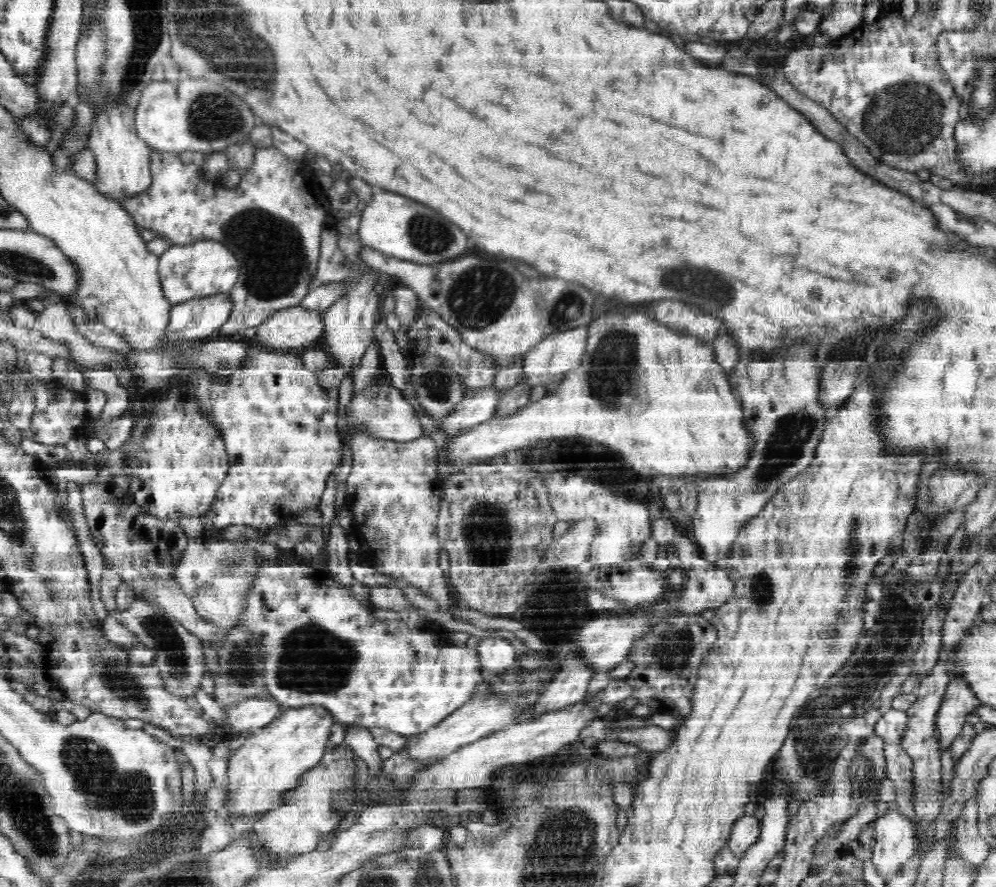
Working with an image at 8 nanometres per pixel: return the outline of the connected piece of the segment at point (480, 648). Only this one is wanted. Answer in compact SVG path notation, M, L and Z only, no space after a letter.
M484 636L475 649L484 672L497 673L516 662L516 648L504 636Z

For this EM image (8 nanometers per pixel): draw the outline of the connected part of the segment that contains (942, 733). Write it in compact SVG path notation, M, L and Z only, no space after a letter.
M959 680L949 682L933 722L938 752L942 753L950 749L956 736L966 725L966 717L977 706L979 706L978 699L972 695L963 682Z

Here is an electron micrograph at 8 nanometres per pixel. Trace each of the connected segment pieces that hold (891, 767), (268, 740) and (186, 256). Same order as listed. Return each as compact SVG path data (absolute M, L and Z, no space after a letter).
M883 742L884 756L887 762L888 785L900 789L898 796L911 800L912 759L902 747L902 743Z
M301 707L282 710L279 716L266 727L254 730L237 750L227 758L224 798L221 802L224 810L223 821L230 826L242 822L247 828L248 822L260 820L265 814L280 808L286 800L286 792L300 784L301 776L316 766L326 752L326 739L330 734L330 725L335 721L326 709L321 707Z
M197 240L192 244L170 245L157 255L157 269L166 297L175 305L192 299L228 294L239 277L235 254L217 240Z

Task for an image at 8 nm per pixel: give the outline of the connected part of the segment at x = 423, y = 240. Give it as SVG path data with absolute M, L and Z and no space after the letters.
M378 190L365 202L357 232L365 248L369 250L426 264L452 259L468 252L466 234L448 218L444 218L438 210L416 199L390 190Z

